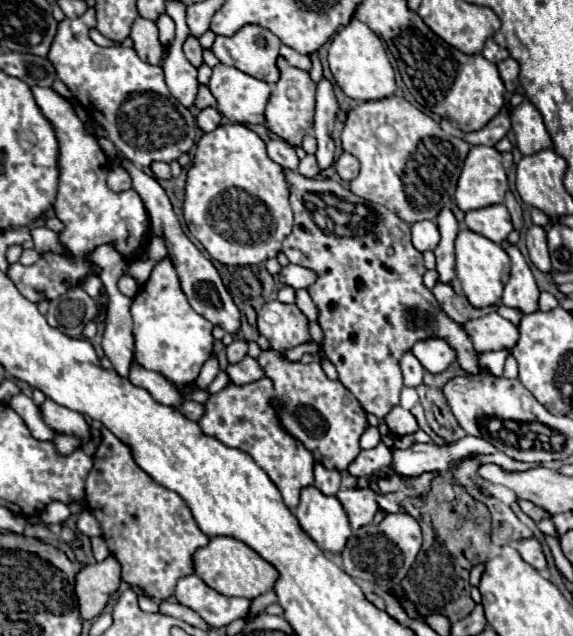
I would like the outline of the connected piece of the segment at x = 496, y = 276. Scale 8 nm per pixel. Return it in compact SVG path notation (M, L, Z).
M462 227L456 237L456 277L462 283L462 293L474 307L490 307L500 301L506 279L510 275L510 257L502 245Z

